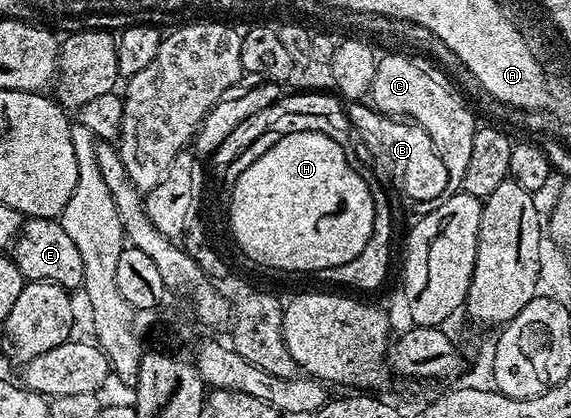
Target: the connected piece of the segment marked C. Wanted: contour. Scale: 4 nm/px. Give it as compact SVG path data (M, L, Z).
M382 55L375 70L371 104L385 116L408 118L427 130L439 158L443 158L443 166L447 166L449 188L457 190L463 182L463 170L467 170L467 161L471 158L471 138L475 138L478 125L473 124L470 105L463 99L462 93L448 79L433 76L432 71L432 67L412 56Z

